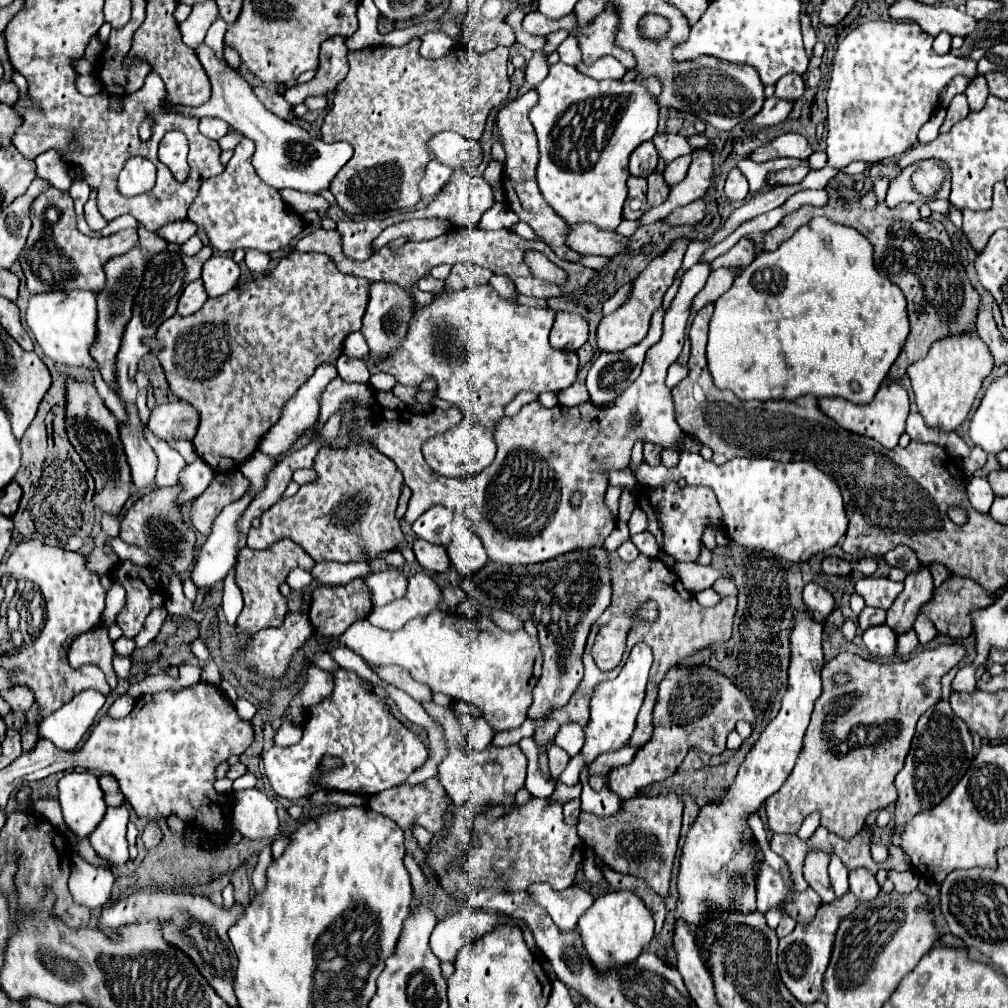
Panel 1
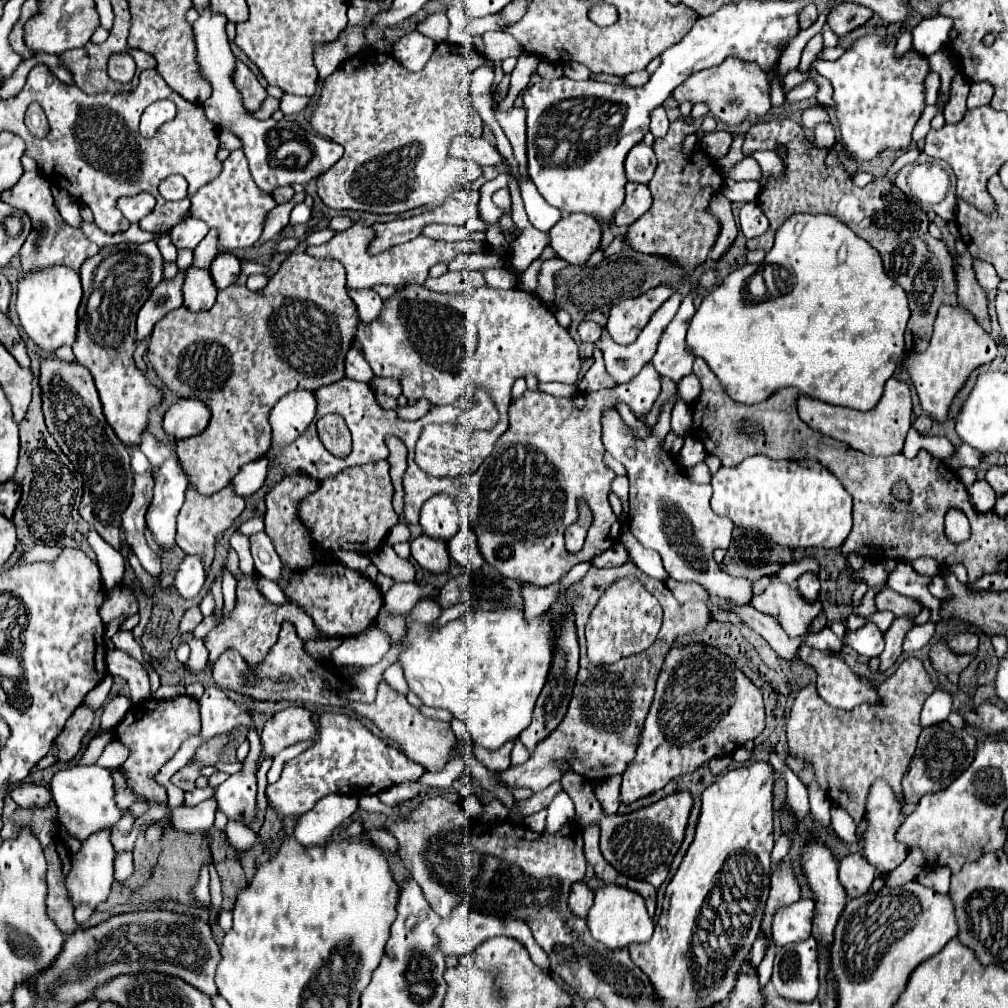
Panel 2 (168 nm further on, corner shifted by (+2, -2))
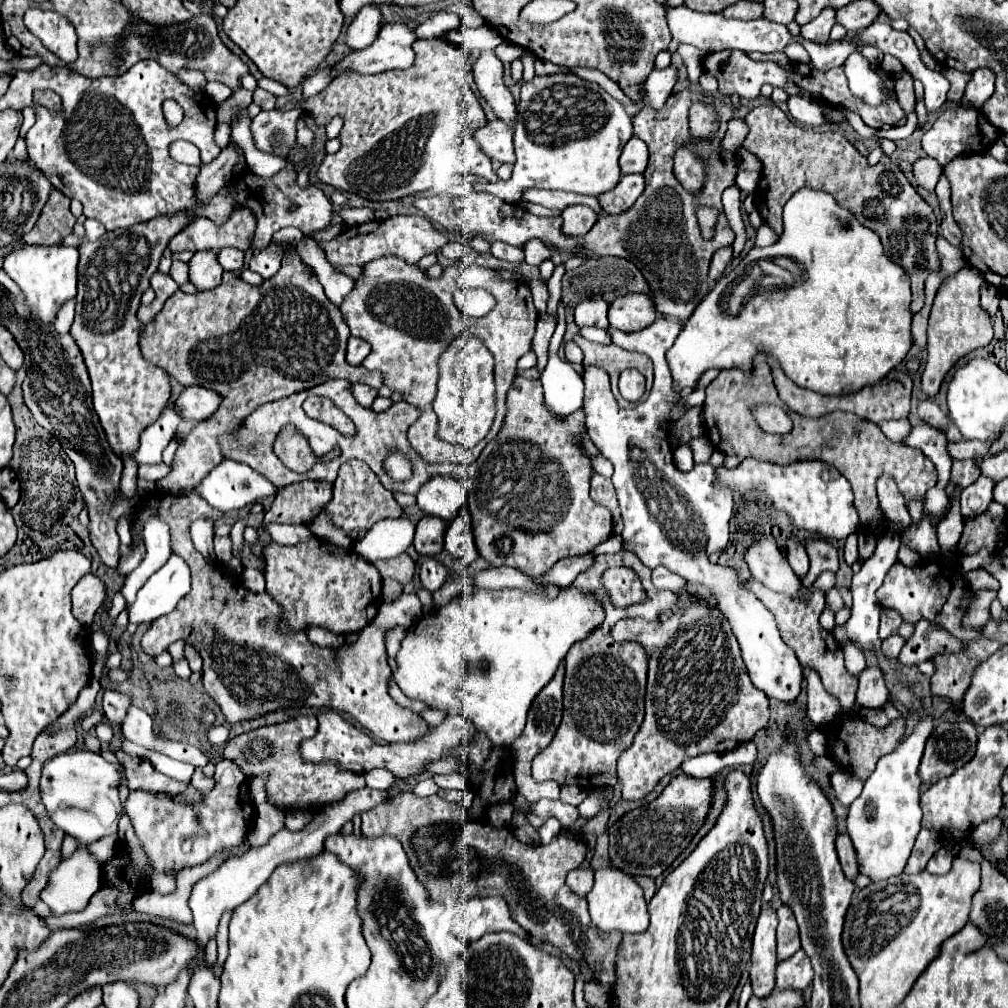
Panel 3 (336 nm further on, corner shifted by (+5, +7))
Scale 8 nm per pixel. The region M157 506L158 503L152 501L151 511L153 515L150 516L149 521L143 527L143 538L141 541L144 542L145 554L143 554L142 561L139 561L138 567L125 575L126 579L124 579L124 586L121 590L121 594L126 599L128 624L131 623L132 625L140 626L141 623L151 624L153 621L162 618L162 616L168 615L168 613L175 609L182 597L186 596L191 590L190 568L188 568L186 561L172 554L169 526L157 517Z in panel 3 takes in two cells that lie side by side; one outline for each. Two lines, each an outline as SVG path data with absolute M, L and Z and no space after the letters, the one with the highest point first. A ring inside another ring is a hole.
M152 501L151 511L153 515L150 516L149 521L145 523L143 527L143 538L141 541L144 542L145 554L143 554L142 561L139 561L138 567L136 567L134 571L125 575L126 579L124 579L124 586L122 587L121 594L125 597L127 605L135 601L138 590L144 586L145 581L147 581L157 569L164 566L172 554L169 526L157 517L157 506L158 503Z
M171 554L165 565L145 581L134 602L127 605L128 624L151 624L175 609L191 590L191 571L186 561Z

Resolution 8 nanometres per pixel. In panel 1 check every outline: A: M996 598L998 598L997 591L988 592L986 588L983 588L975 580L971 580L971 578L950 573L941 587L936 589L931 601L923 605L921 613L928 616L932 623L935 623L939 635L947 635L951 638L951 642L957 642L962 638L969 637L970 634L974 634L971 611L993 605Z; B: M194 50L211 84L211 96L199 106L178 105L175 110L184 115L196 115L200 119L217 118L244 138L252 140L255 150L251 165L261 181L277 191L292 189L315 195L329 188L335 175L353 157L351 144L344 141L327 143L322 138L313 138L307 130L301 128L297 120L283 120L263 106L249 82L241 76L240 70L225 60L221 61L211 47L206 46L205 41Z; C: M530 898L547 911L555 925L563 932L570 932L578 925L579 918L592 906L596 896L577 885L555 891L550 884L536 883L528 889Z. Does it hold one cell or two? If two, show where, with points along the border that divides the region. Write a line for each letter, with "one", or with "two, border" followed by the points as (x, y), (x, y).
A: one
B: one
C: one

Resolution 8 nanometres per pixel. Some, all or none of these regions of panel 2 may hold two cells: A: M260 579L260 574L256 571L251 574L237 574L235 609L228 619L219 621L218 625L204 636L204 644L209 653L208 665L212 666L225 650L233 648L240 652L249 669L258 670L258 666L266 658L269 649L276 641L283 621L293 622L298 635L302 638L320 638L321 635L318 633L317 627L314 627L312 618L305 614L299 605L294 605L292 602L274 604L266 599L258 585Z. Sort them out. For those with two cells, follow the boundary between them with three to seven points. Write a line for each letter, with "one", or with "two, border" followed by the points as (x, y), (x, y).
A: one

